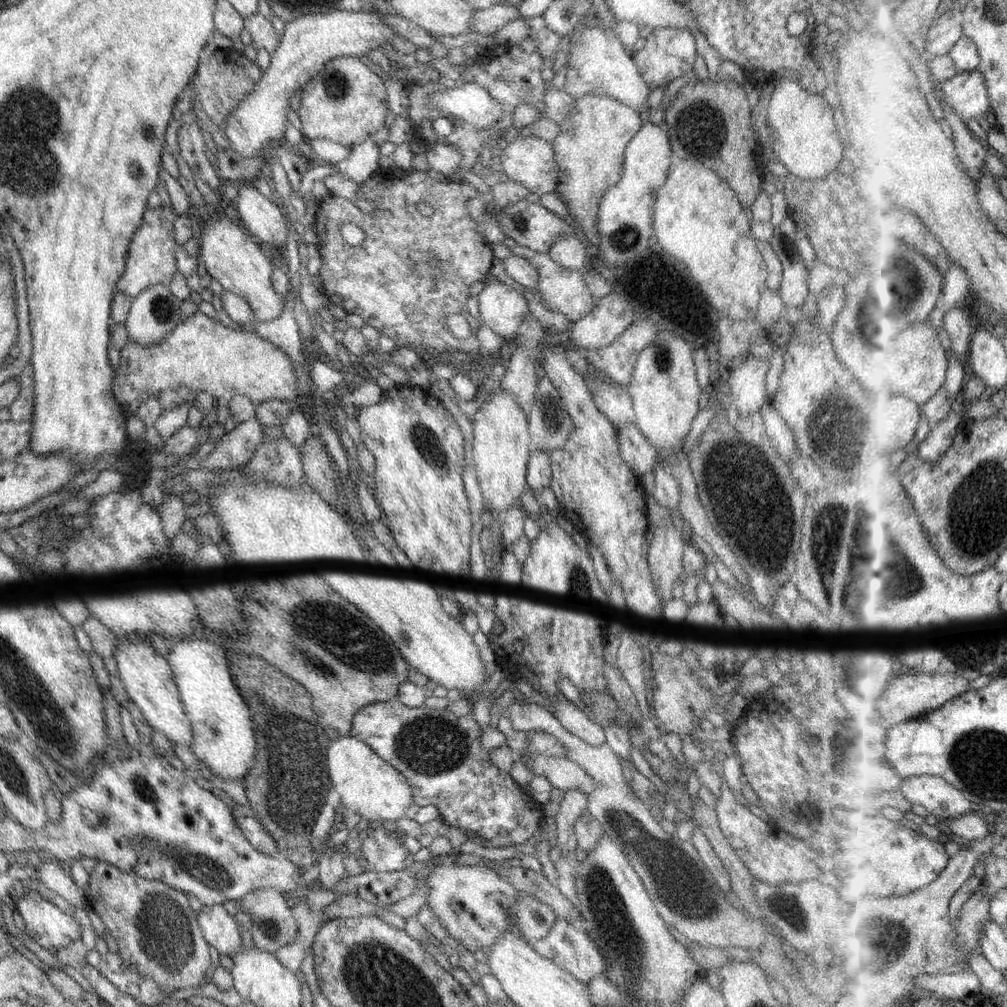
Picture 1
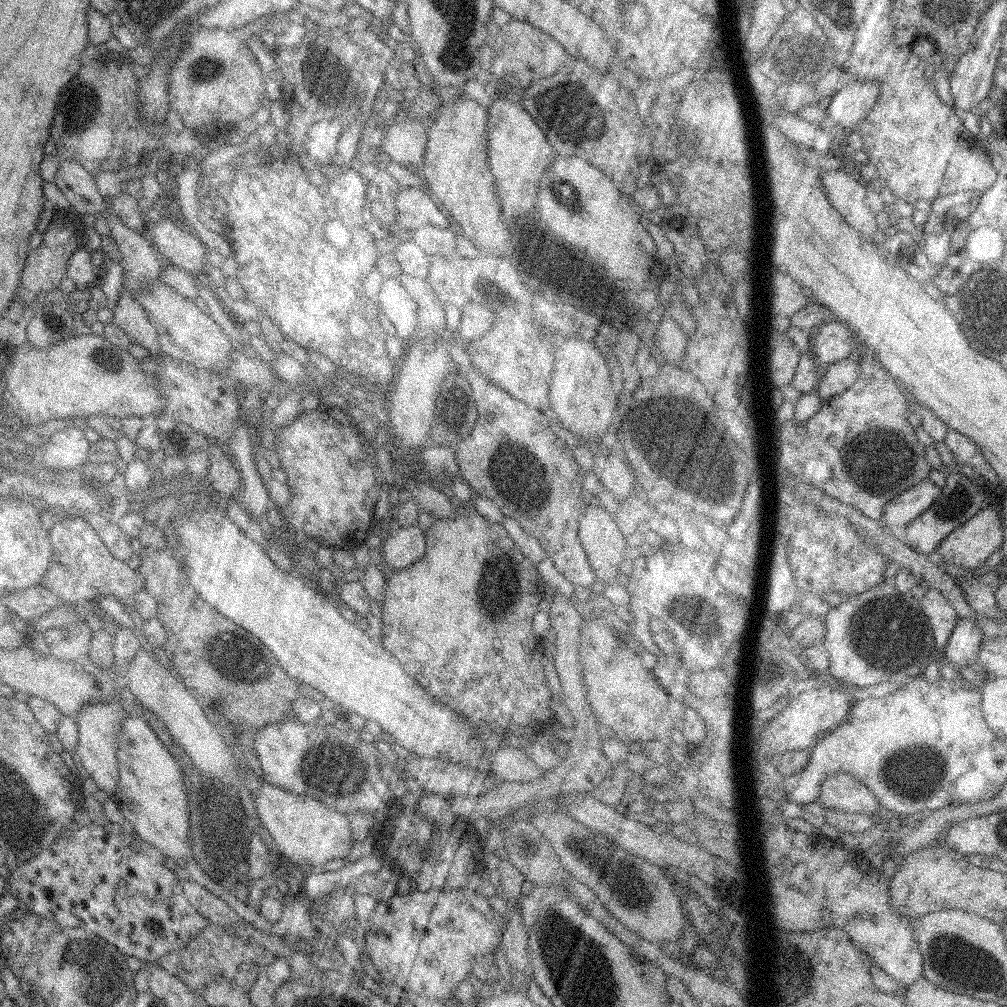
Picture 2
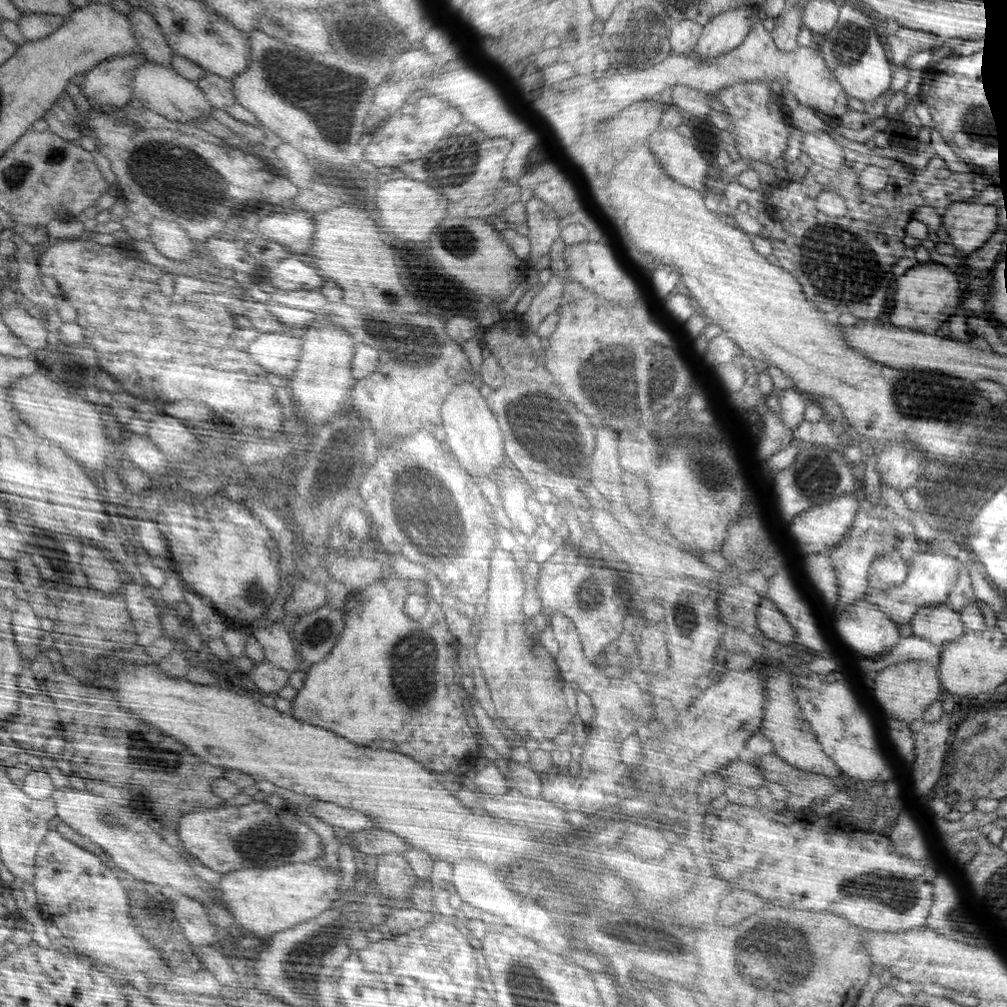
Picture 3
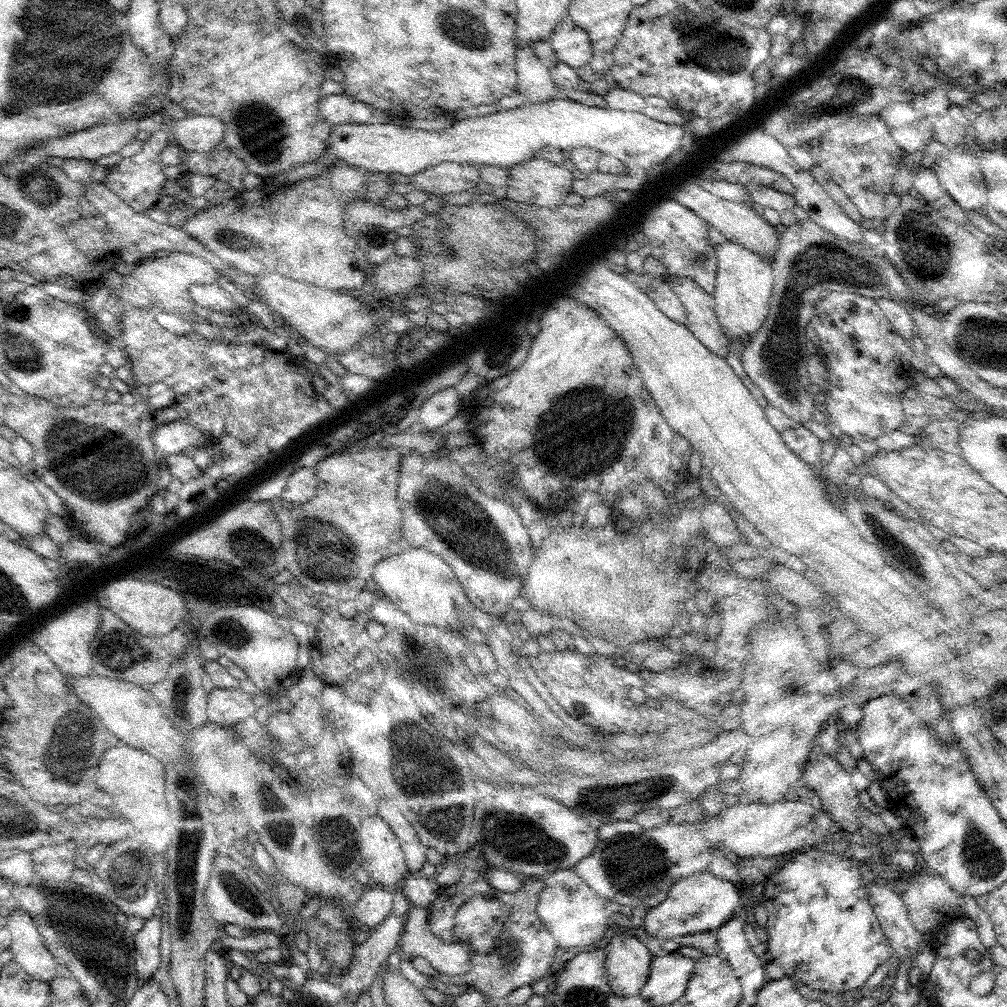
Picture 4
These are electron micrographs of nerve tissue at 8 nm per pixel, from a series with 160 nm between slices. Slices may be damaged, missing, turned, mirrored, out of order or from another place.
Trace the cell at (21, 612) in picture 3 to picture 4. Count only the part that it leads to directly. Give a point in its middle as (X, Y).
(451, 177)

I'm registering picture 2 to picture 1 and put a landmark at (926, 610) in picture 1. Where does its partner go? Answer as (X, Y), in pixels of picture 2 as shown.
(838, 547)

